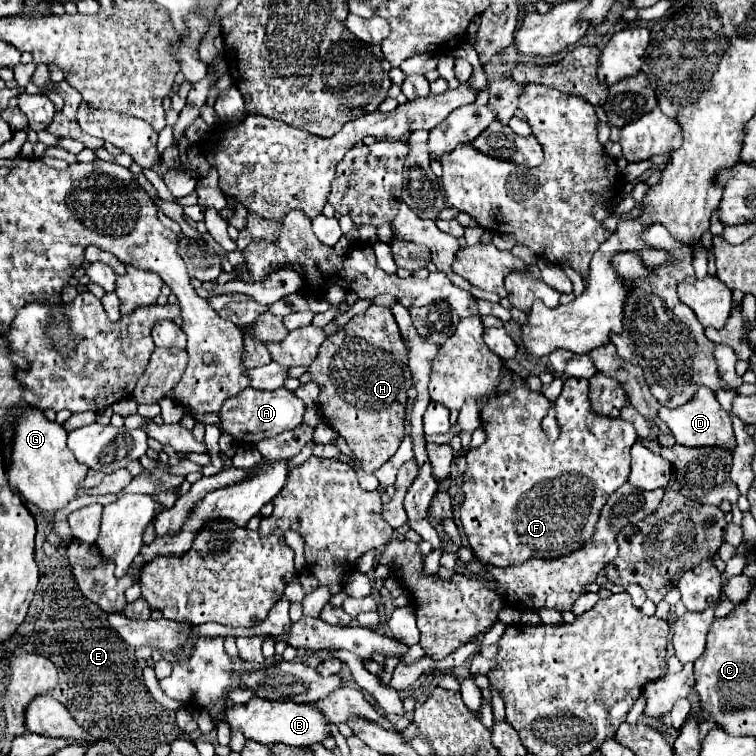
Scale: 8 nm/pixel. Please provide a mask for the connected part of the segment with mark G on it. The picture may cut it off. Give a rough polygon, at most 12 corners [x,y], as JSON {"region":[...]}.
{"region":[[38,408],[14,420],[10,486],[50,514],[88,468]]}

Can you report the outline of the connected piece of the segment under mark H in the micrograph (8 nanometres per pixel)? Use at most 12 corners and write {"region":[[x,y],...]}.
{"region":[[372,304],[322,342],[320,416],[366,474],[404,438],[408,350]]}

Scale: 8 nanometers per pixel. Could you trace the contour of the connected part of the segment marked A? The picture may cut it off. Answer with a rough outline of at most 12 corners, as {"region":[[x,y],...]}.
{"region":[[244,388],[224,400],[218,428],[258,444],[302,422],[286,388]]}

